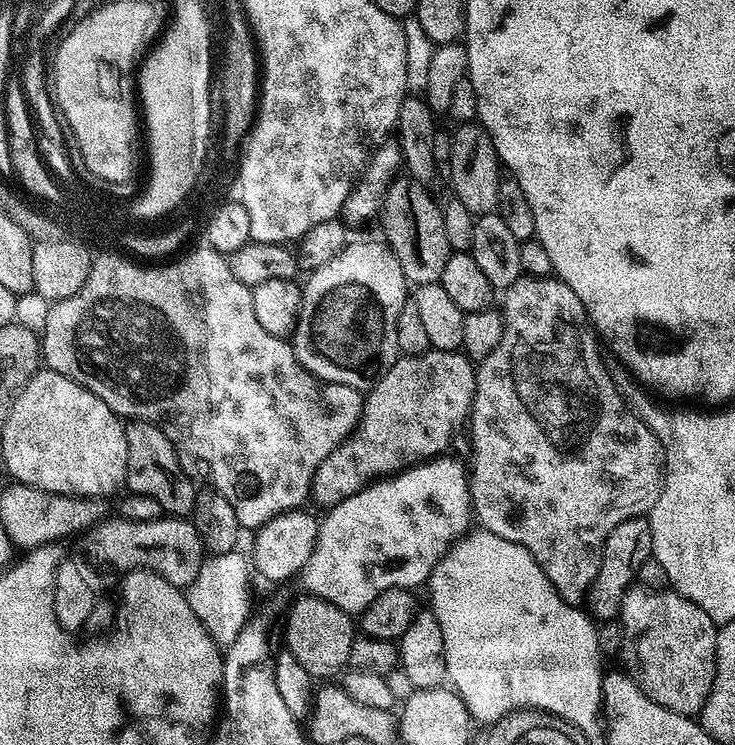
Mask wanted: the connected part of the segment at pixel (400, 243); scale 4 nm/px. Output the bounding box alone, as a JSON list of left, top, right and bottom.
[382,178,450,286]

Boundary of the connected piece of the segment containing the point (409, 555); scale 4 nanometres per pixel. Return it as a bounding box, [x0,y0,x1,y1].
[298,454,474,614]

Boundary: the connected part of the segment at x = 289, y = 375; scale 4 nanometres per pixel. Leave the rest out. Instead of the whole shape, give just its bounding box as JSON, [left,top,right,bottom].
[42,246,364,530]

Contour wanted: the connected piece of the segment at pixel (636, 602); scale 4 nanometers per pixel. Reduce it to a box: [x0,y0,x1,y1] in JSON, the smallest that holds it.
[620,586,718,717]

